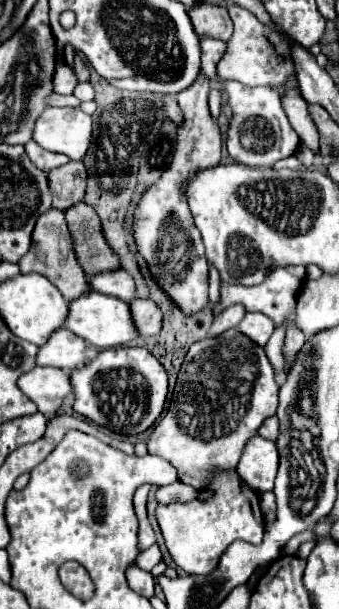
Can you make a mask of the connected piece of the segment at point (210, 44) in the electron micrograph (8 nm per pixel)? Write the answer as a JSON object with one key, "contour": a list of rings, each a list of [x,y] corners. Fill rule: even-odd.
{"contour":[[[203,37],[201,39],[201,71],[211,79],[211,81],[219,81],[217,73],[215,73],[215,65],[221,59],[221,55],[225,53],[225,43],[219,39],[209,39]]]}

